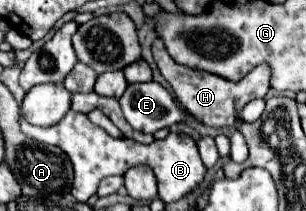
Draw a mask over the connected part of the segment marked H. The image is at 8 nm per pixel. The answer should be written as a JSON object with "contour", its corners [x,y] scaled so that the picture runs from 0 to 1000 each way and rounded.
{"contour":[[[516,180],[497,209],[497,256],[503,256],[503,284],[510,284],[510,313],[516,313],[523,351],[562,408],[562,427],[575,445],[575,474],[601,502],[601,521],[621,531],[660,588],[693,597],[693,607],[758,607],[771,578],[784,578],[784,559],[778,559],[784,521],[817,474],[863,464],[876,417],[882,417],[882,322],[876,322],[876,303],[837,313],[784,389],[752,389],[752,379],[732,379],[725,360],[686,351],[686,341],[647,341],[647,332],[621,332],[608,313],[582,313],[562,284],[562,265],[549,265],[549,237],[536,227],[536,199],[516,190]]]}

